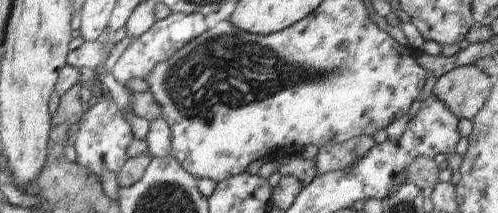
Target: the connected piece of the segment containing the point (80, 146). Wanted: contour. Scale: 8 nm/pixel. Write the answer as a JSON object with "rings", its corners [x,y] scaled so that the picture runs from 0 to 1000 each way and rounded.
{"rings":[[[213,446],[209,469],[187,484],[185,502],[173,507],[153,606],[155,662],[151,704],[159,775],[175,784],[195,826],[205,808],[229,808],[229,817],[235,817],[245,798],[249,761],[257,751],[253,704],[265,676],[269,629],[257,554],[245,535],[245,516],[237,507],[233,479],[221,451]]]}

